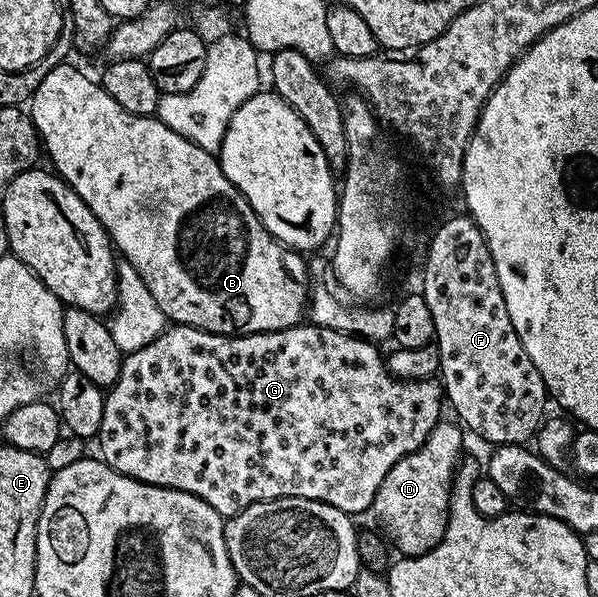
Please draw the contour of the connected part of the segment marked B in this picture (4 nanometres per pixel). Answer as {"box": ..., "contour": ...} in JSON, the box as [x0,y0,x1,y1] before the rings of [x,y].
{"box":[29,64,309,334],"contour":[[[64,64],[53,68],[53,72],[49,72],[45,80],[41,80],[37,92],[29,103],[29,117],[35,125],[35,133],[41,139],[46,157],[47,154],[51,157],[50,165],[54,173],[58,174],[67,185],[72,186],[77,196],[81,196],[81,200],[85,200],[85,204],[95,213],[99,223],[107,229],[107,236],[111,239],[114,249],[121,255],[122,261],[137,268],[141,280],[145,280],[145,288],[149,288],[153,300],[157,300],[157,308],[161,308],[161,312],[165,312],[165,316],[172,323],[208,330],[214,334],[260,334],[300,325],[309,306],[308,259],[300,251],[292,250],[277,241],[264,228],[255,214],[255,209],[248,204],[247,195],[241,193],[225,176],[218,157],[212,151],[185,140],[185,136],[173,132],[173,128],[160,122],[158,117],[125,112],[121,104],[117,104],[117,100],[113,100],[113,96],[109,96],[109,92],[105,92],[96,79],[94,82],[93,79],[86,78],[77,67],[71,65]]]}

